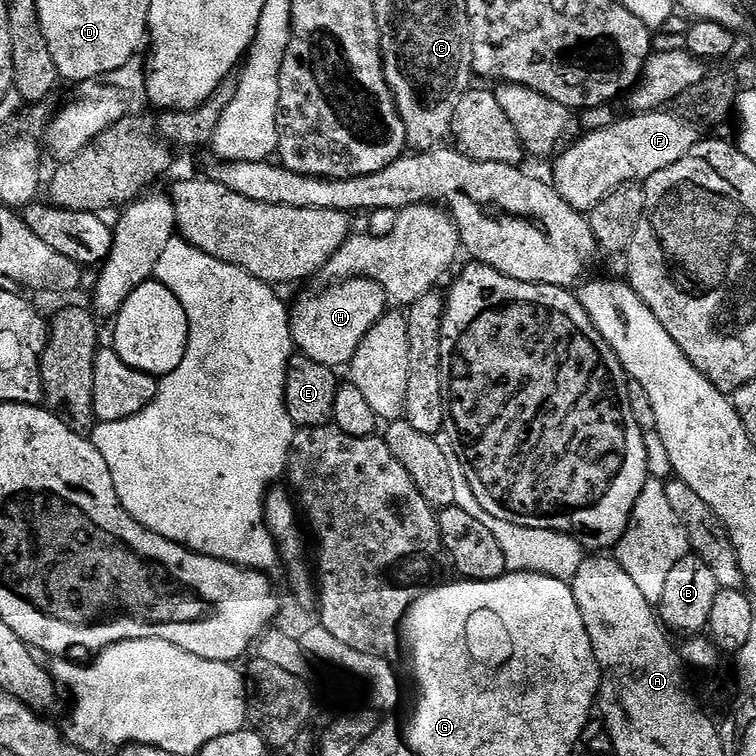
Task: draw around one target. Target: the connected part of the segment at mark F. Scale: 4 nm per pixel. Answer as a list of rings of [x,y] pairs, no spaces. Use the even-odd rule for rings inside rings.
[[[657,110],[628,114],[625,120],[618,118],[612,126],[585,132],[579,138],[577,144],[569,143],[555,157],[556,169],[550,180],[571,208],[587,214],[618,186],[649,180],[658,170],[674,166],[696,145],[698,128],[679,114],[671,116],[668,110]]]

